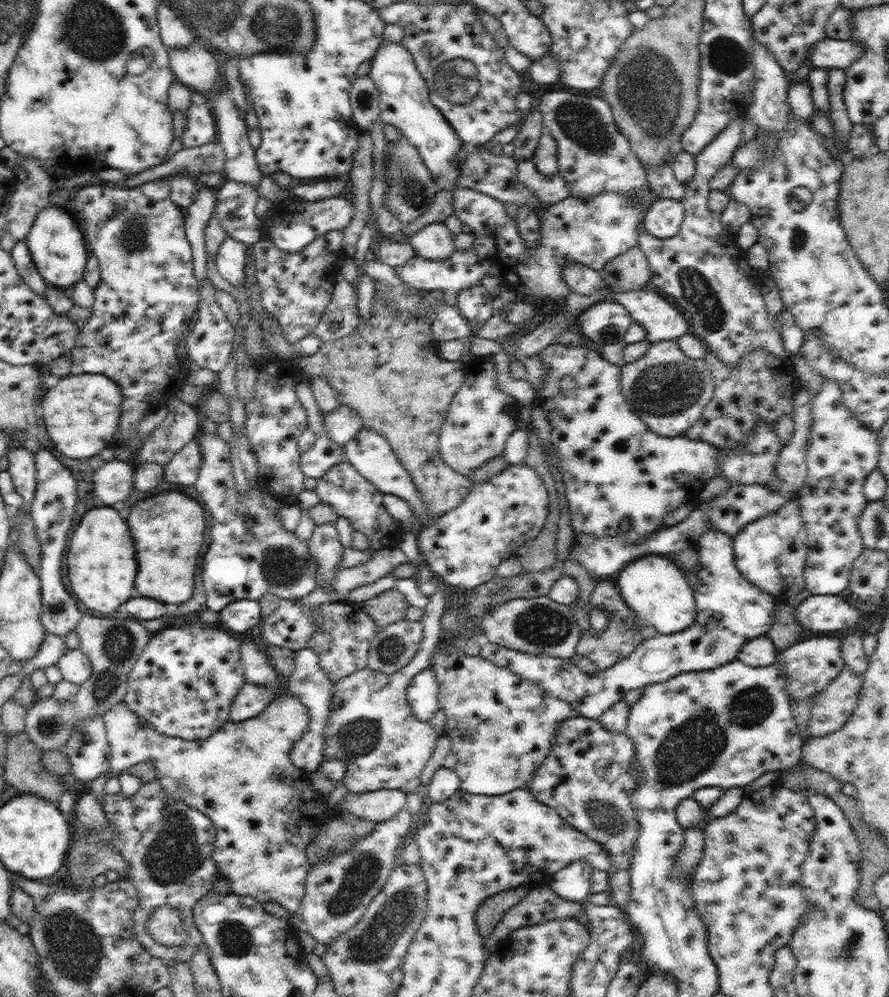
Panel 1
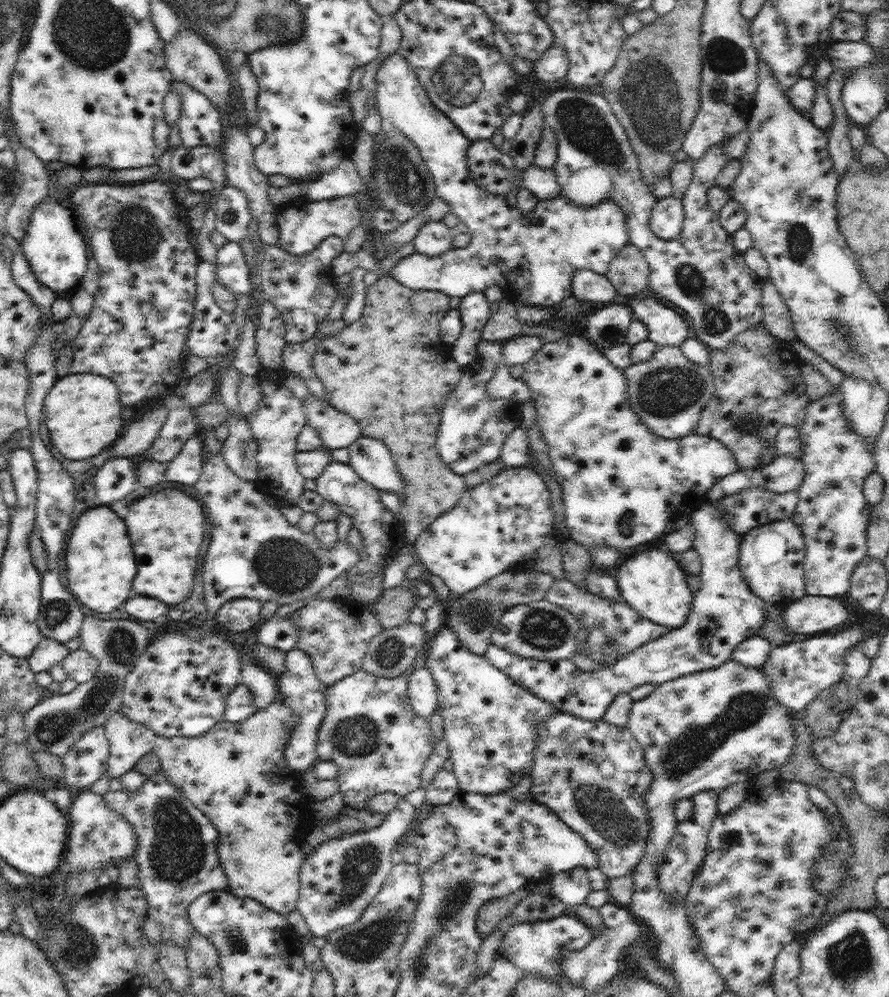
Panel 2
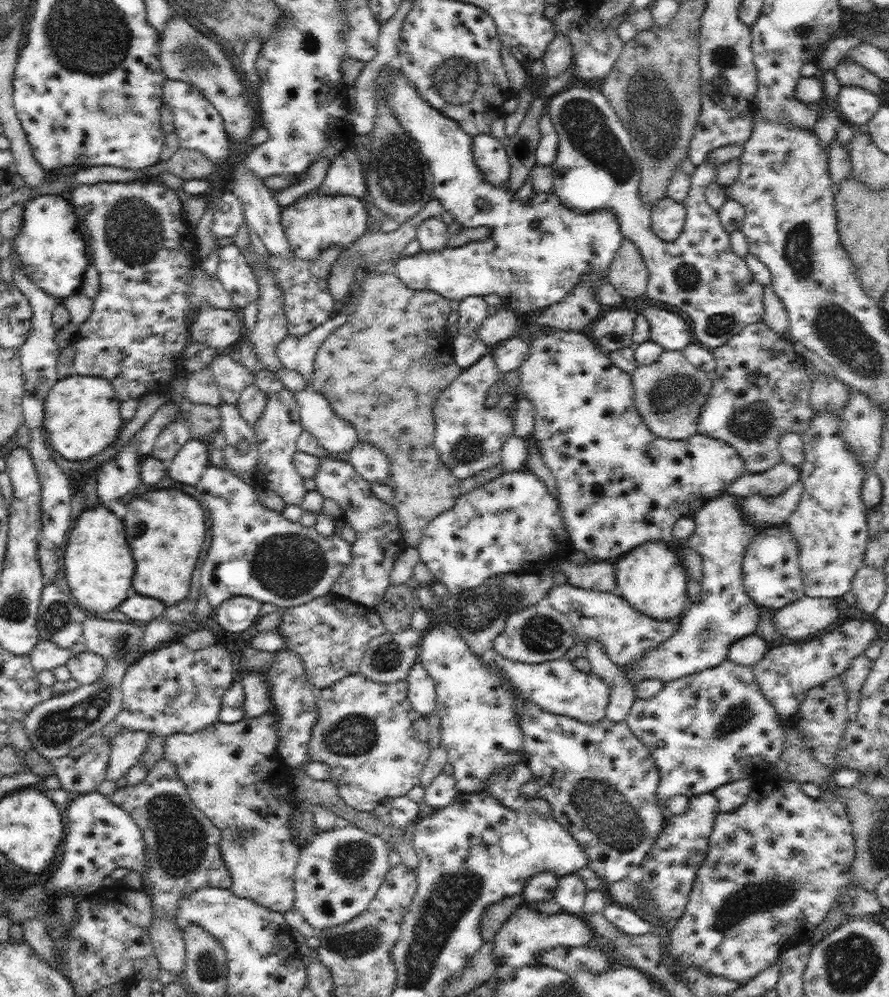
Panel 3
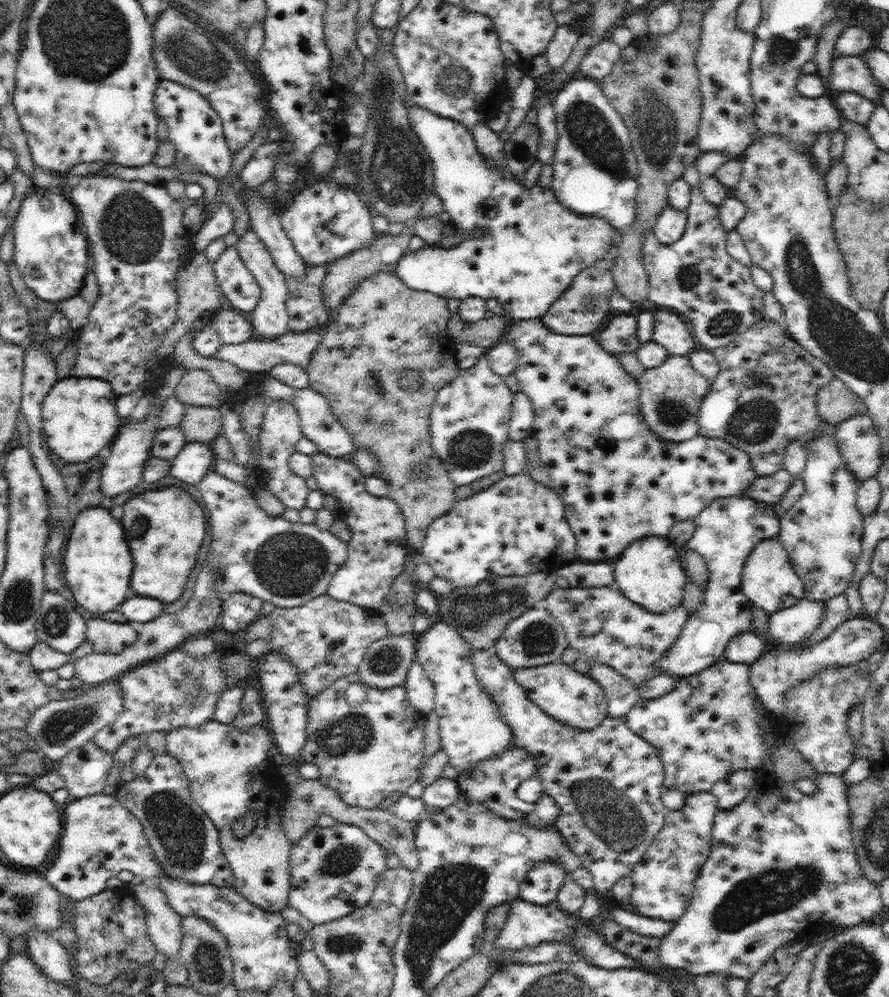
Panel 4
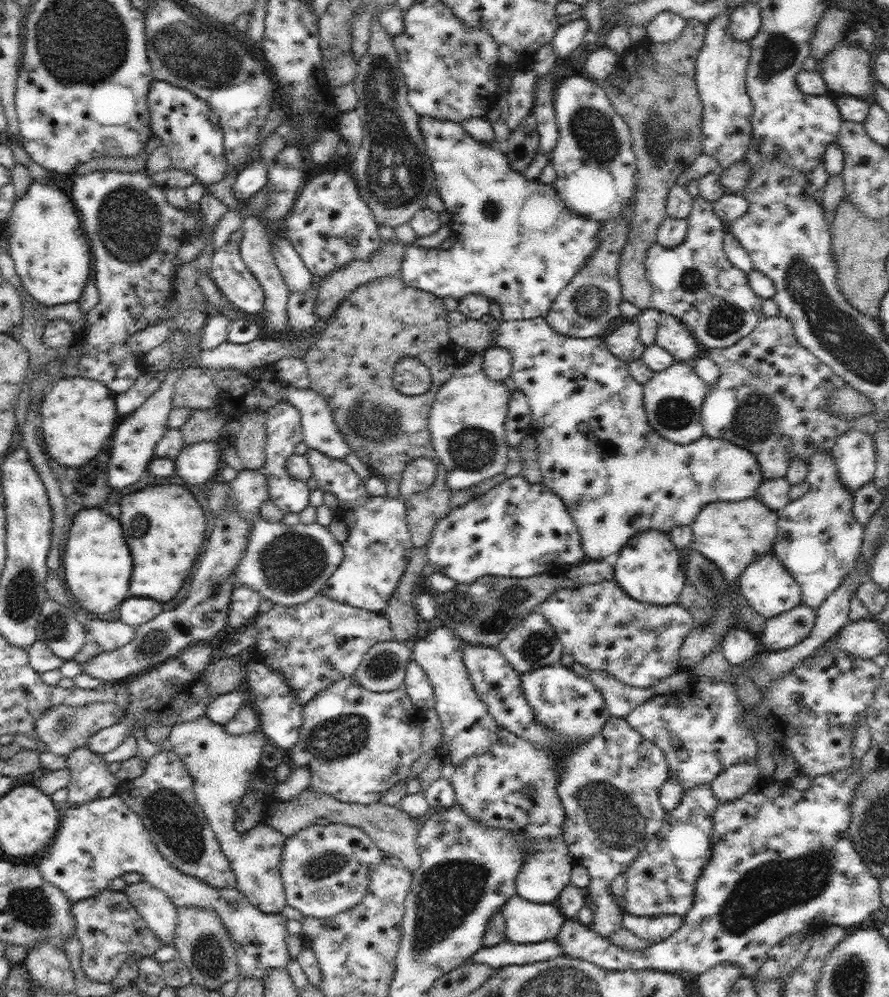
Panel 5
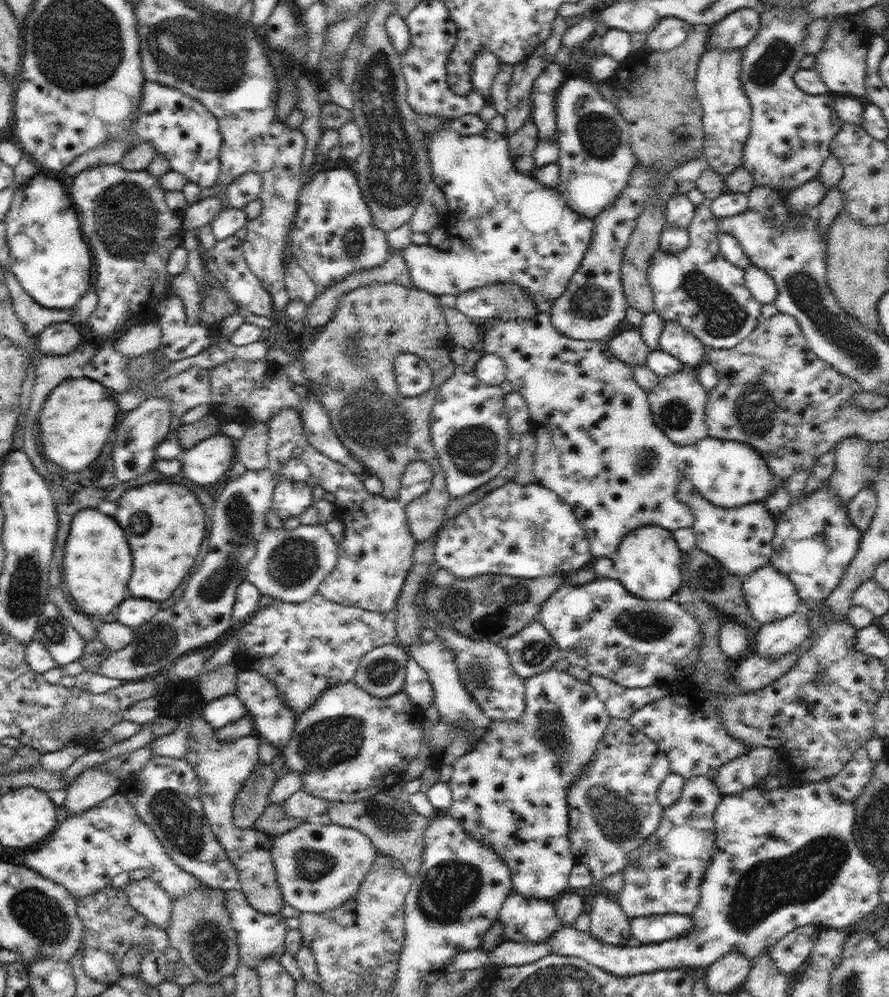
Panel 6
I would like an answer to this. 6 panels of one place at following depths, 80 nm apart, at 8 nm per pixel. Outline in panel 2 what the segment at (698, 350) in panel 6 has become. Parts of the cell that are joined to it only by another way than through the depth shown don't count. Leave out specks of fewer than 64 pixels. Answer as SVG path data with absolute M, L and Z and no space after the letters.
M634 298L620 299L628 304L634 312L634 318L640 320L648 328L648 339L658 346L680 346L689 336L692 329L682 316L671 309L668 304L654 298L634 300Z

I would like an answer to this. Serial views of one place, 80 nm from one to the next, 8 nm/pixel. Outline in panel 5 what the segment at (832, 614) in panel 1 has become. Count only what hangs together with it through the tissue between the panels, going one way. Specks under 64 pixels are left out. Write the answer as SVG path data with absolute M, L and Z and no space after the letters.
M801 603L764 622L758 638L768 650L781 651L793 647L810 634L815 618L816 608Z

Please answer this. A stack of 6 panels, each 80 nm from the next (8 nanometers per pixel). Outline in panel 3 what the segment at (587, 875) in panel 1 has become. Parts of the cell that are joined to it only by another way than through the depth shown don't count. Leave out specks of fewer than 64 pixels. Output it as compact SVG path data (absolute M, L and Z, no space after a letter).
M580 872L566 874L558 878L558 886L553 899L563 908L564 912L581 915L588 891L580 877Z

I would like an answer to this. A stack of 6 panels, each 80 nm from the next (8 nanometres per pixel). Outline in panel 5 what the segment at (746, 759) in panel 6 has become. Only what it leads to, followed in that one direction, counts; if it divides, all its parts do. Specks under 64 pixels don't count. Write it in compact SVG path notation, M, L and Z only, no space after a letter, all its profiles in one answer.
M740 762L718 774L712 782L712 790L720 804L744 796L762 780L757 762Z

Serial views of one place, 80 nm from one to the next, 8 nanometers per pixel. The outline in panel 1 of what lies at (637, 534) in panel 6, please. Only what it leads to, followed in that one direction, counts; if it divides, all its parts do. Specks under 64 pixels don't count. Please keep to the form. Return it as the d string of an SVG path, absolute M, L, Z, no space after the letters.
M650 553L627 564L616 575L616 584L628 608L642 622L655 626L659 634L681 633L695 621L697 613L694 591L682 571L665 555Z

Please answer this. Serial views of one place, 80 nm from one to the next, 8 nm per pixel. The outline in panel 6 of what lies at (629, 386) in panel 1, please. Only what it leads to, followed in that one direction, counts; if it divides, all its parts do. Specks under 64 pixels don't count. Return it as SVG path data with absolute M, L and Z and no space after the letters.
M687 366L676 374L661 378L658 386L647 392L647 400L656 426L659 426L678 446L688 446L709 436L706 422L707 397L708 393L702 387L696 371Z

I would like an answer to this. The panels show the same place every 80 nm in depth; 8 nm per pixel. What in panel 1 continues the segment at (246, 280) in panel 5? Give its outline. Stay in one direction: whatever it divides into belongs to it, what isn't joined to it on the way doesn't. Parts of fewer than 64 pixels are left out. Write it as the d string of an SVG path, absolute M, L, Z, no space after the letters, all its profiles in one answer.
M228 234L216 254L218 273L238 289L242 287L244 281L246 254L247 245Z

